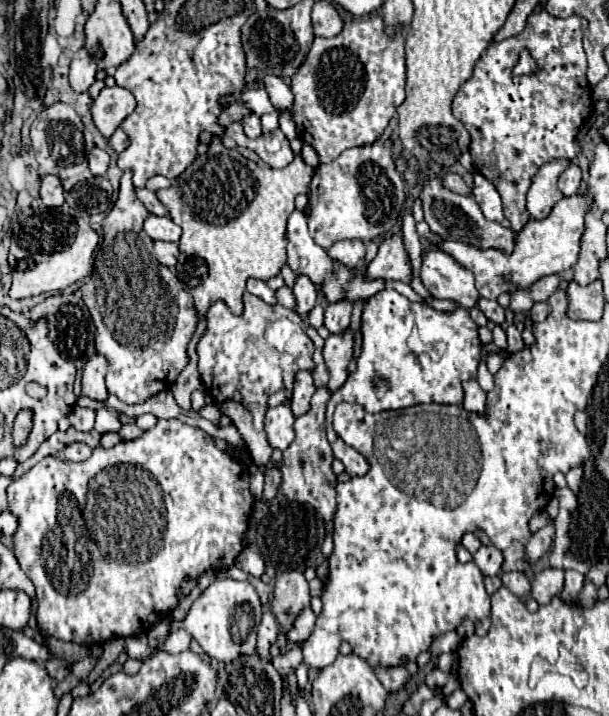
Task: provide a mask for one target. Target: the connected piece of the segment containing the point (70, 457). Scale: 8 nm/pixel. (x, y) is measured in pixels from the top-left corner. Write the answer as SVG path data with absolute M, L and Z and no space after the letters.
M70 443L64 447L64 459L66 461L86 461L90 457L92 449L86 443Z

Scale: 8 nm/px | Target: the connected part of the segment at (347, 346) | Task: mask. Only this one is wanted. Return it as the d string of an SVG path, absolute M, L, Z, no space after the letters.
M348 327L342 333L330 333L324 343L324 361L330 369L328 391L336 391L348 377L348 363L354 351L354 331Z

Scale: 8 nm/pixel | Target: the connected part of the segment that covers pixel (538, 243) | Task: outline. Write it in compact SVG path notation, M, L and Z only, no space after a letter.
M588 195L582 197L564 197L552 209L546 219L530 219L522 231L516 233L514 251L506 253L504 249L480 249L464 241L452 241L444 237L438 249L448 253L464 269L472 271L476 277L476 289L486 299L498 299L500 293L514 293L516 289L526 289L540 277L562 273L578 261L580 237L584 229L584 215L590 209L592 201Z

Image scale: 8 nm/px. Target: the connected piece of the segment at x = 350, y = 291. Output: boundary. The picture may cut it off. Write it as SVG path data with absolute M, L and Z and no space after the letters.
M294 209L294 213L290 215L288 219L288 265L292 267L292 271L298 275L298 273L306 273L316 287L322 285L322 291L330 301L338 301L342 297L350 299L352 303L358 301L358 299L368 299L372 297L374 293L378 293L380 289L386 289L388 283L378 279L378 281L366 281L366 277L360 273L356 275L352 269L342 269L342 265L338 265L336 261L332 261L328 257L328 253L314 243L314 239L308 235L308 227L306 227L306 217L302 211Z

